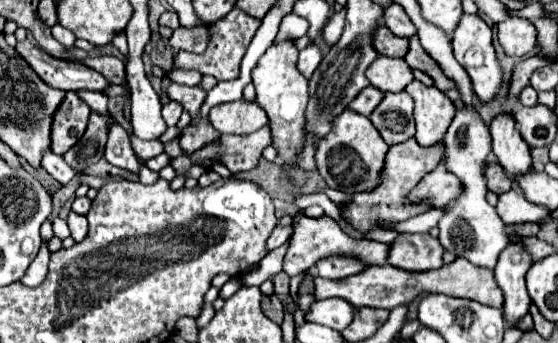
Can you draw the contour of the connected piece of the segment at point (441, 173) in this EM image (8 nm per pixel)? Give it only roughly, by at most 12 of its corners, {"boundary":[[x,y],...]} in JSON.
{"boundary":[[439,164],[413,188],[411,202],[433,208],[461,196],[463,182]]}

